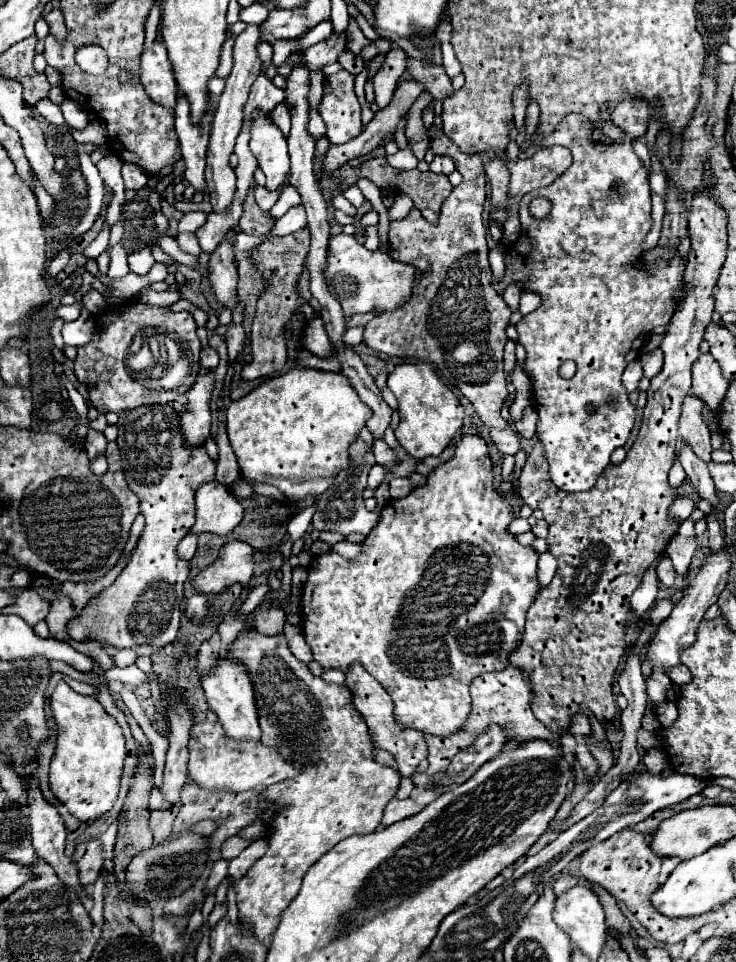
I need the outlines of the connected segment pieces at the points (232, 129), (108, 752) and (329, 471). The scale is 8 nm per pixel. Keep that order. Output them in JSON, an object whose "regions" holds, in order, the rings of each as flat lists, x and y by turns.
{"regions":[[[247,25,247,29,235,37,235,47,233,47,233,71,227,79,225,91,219,97,217,103,217,111,211,123,211,141,207,147,207,169,205,169,205,179,207,179,207,187,209,187,209,201,215,209,215,213,223,213,235,193,235,171,229,165,229,155,233,153,235,147,235,139,241,131,241,123,243,123,243,105,249,97,249,89,253,85,253,81,257,79,259,71,261,71,261,59,257,53,257,45,261,43,261,37,257,35,257,25]],[[65,681,55,687,51,709,59,725,57,749,49,771,51,793,67,805,69,813,81,823,95,821,113,807,119,795,119,779,125,761,123,731,95,697,75,693]],[[291,369,287,375,265,381,243,399,231,401,227,407,227,433,245,481,275,485,287,499,299,501,307,495,321,495,331,487,337,473,349,465,347,449,357,439,369,413,369,407,361,403,341,373]]]}

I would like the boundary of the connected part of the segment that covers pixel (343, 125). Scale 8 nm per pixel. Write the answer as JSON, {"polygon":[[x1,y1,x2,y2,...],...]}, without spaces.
{"polygon":[[341,69,325,77,319,115,327,125,327,139,331,143,347,143,363,131,361,105,353,91,353,75]]}

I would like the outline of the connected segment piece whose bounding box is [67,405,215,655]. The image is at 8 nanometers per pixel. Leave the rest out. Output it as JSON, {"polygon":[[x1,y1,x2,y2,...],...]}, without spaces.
{"polygon":[[143,405,143,407,131,409,127,417,123,419,123,425,119,427,117,445,121,449,123,473,125,473,127,485,141,499,141,513,145,515,145,529,137,541,137,547,127,567,117,577,117,581,109,589,99,593,99,597,91,599,83,615,75,617,69,623,67,631,77,641,83,641,85,637,89,637,89,641,97,641,107,647,115,647,115,649,129,647,137,651,137,655,153,655,161,647,173,643,173,639,177,637,181,601,183,601,183,585,189,577,189,561,177,555,177,545,191,531,195,523,195,491,203,483,209,483,215,479,215,463,213,459,209,459,203,445,195,449,187,445,185,437,181,435,179,411,175,411,171,405]]}

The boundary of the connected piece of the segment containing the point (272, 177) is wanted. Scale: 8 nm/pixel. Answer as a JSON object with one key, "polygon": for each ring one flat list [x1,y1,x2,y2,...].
{"polygon":[[257,113,251,125,251,151,259,161,259,169,265,173,267,191,283,191,283,183,289,175,287,141,279,127,265,113]]}

